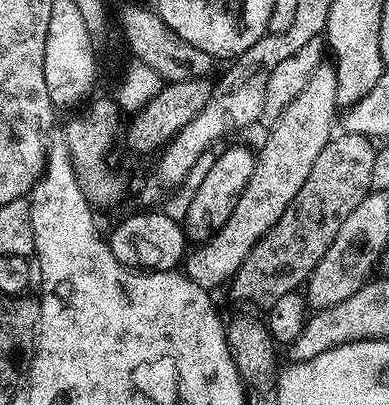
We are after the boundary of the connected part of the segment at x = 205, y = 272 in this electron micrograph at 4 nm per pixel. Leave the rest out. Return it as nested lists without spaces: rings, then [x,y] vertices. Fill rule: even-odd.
[[[330,64],[318,66],[304,92],[300,92],[300,96],[296,96],[296,100],[292,100],[292,104],[284,108],[280,120],[269,127],[270,135],[267,136],[262,151],[259,149],[256,154],[252,180],[248,180],[240,200],[236,200],[232,216],[224,220],[217,232],[187,253],[184,259],[187,278],[207,292],[214,292],[217,286],[222,286],[225,282],[227,285],[233,279],[240,264],[244,264],[248,252],[252,252],[255,244],[267,234],[270,222],[281,214],[287,199],[298,190],[310,165],[316,164],[316,156],[324,152],[335,133],[339,110],[334,67]]]

